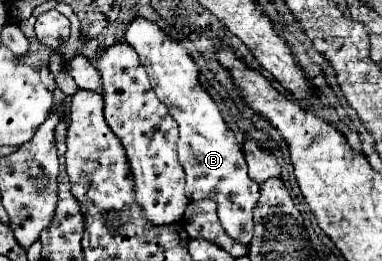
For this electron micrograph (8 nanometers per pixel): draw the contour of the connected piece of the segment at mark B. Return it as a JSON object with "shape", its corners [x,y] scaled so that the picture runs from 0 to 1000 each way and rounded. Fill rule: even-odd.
{"shape":[[[353,61],[327,123],[327,153],[364,207],[380,253],[395,330],[411,375],[442,414],[442,437],[469,475],[469,628],[490,667],[484,743],[495,766],[563,766],[568,820],[589,889],[652,935],[662,912],[662,797],[678,743],[678,705],[647,667],[636,575],[615,529],[615,506],[589,475],[568,398],[552,383],[542,345],[526,337],[516,299],[516,253],[495,215],[474,153],[448,146],[406,84]]]}

